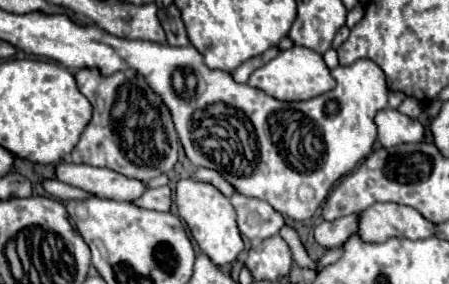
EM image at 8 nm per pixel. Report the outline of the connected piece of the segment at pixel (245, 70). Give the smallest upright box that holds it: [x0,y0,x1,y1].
[231,47,281,83]

